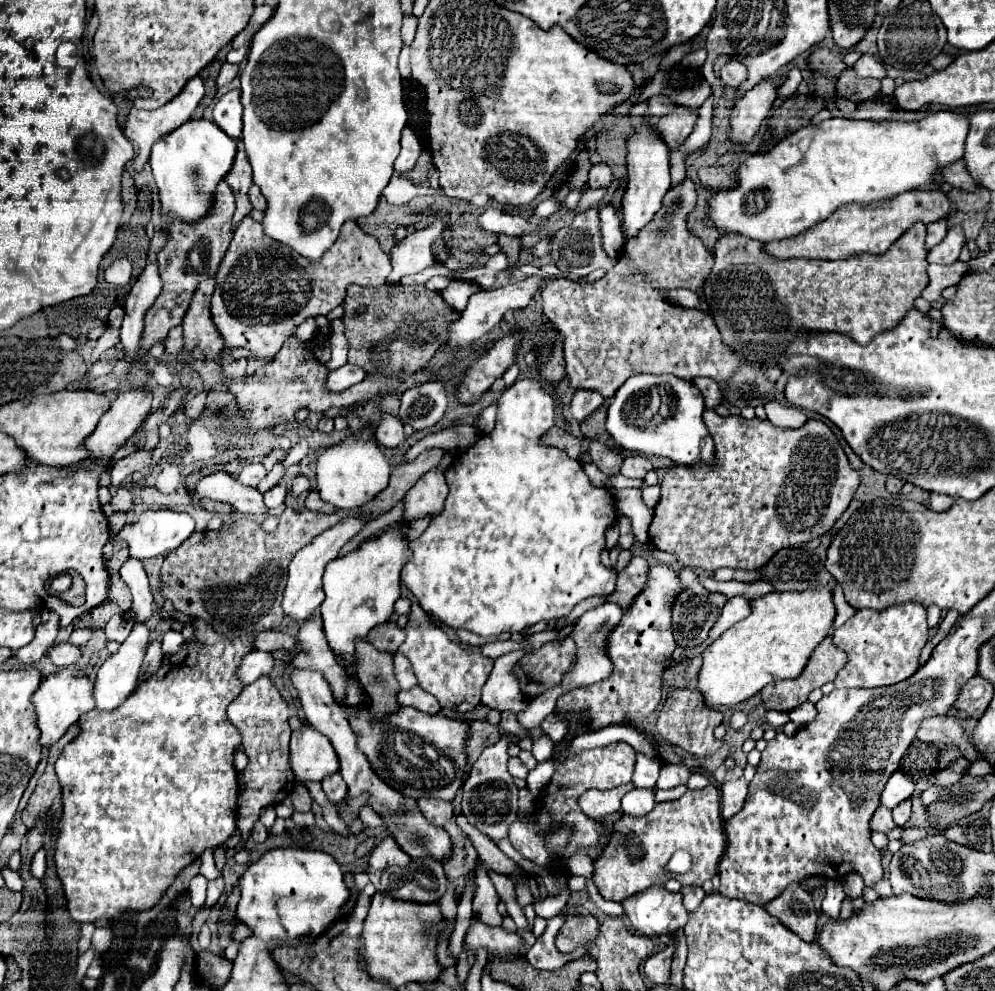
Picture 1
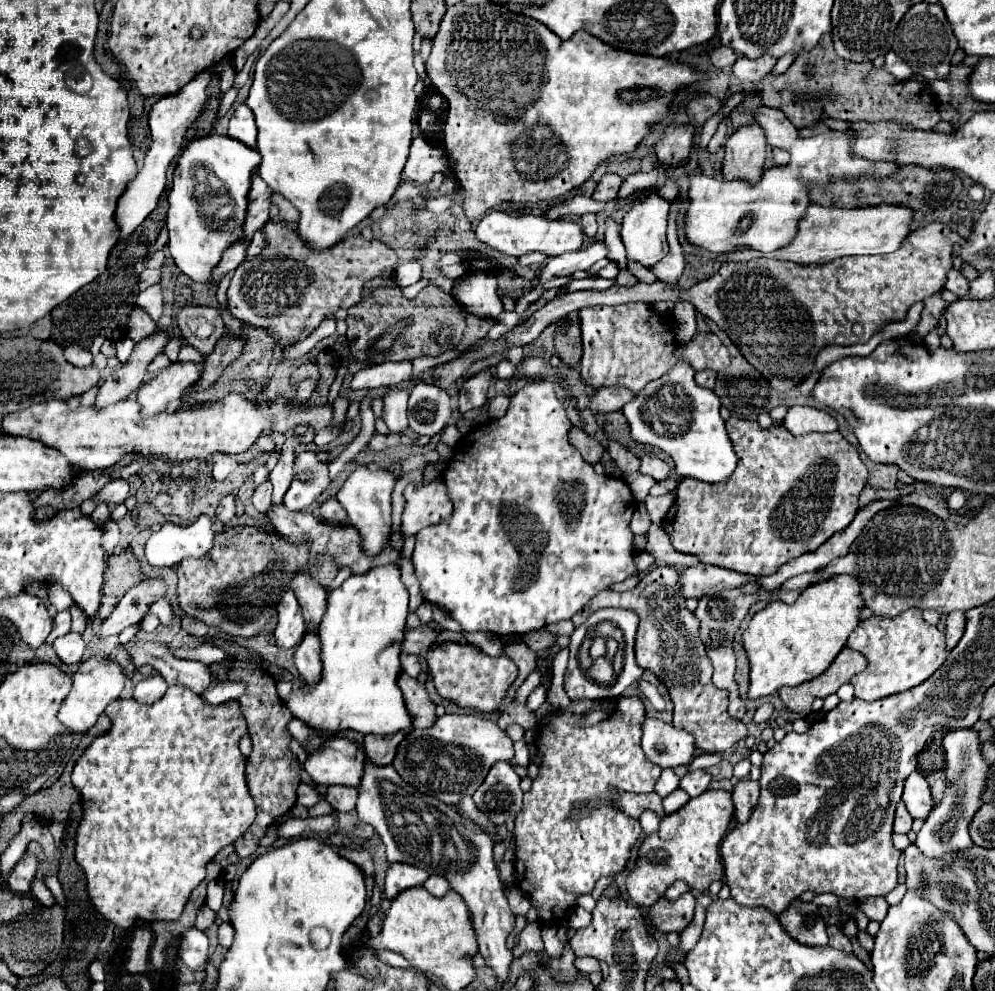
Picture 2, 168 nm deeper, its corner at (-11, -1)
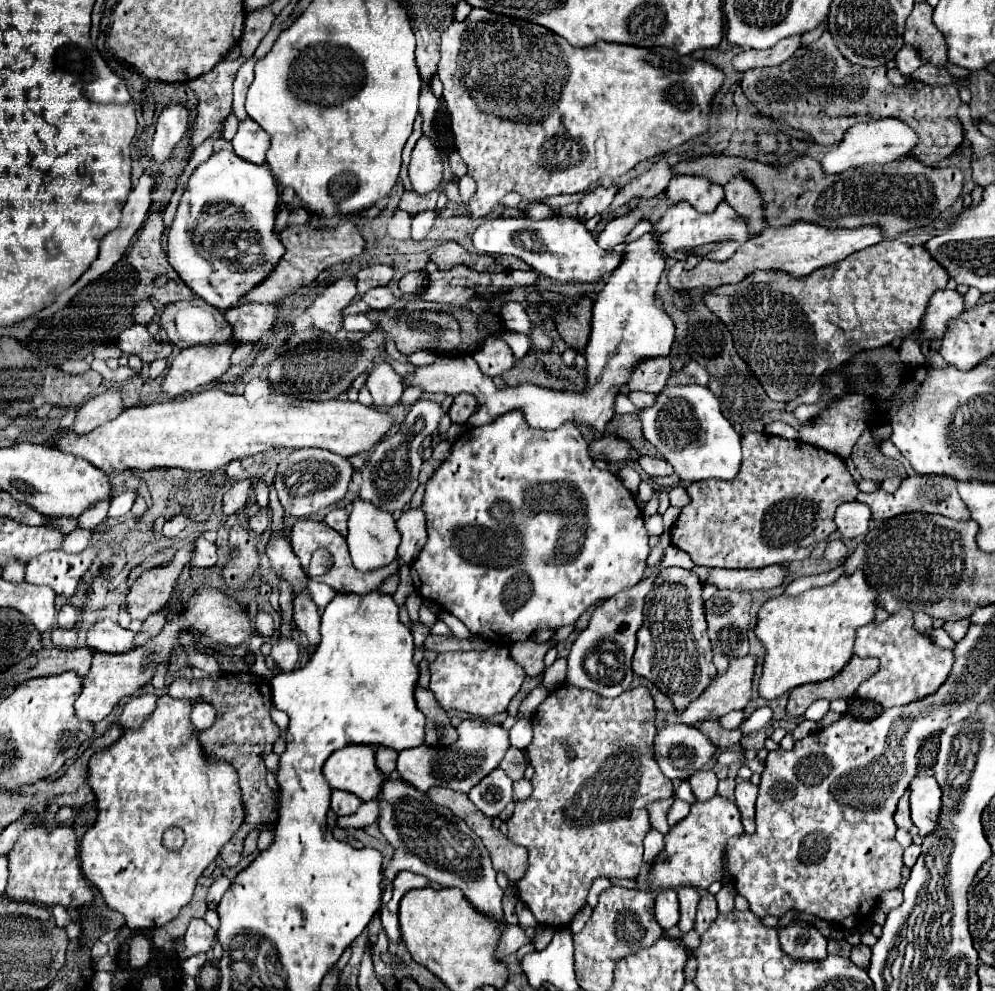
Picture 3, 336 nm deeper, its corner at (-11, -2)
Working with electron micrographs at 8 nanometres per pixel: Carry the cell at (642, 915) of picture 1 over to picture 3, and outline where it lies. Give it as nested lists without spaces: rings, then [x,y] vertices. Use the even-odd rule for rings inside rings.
[[[681,887],[679,889],[679,905],[681,905],[681,919],[679,919],[679,929],[683,933],[691,931],[695,925],[695,911],[699,905],[701,893],[695,887]]]

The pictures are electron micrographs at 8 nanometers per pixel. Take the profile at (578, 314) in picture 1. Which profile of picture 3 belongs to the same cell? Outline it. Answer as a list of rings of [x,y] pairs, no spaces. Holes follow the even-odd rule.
[[[667,357],[649,359],[649,361],[643,361],[635,367],[635,373],[631,375],[627,387],[631,391],[659,393],[659,391],[663,391],[669,373],[671,373],[671,363]]]

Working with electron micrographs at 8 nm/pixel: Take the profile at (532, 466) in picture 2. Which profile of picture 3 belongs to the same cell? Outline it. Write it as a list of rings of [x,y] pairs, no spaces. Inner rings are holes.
[[[511,411],[501,415],[489,425],[471,429],[463,437],[459,437],[445,461],[435,469],[431,479],[425,483],[425,497],[423,497],[423,513],[427,517],[427,545],[419,553],[419,557],[411,565],[411,579],[415,589],[425,601],[431,601],[433,605],[453,613],[457,619],[461,619],[467,629],[487,639],[489,643],[515,643],[521,639],[529,639],[537,629],[559,629],[565,625],[575,625],[577,619],[595,603],[613,597],[615,593],[629,589],[637,585],[647,569],[647,557],[649,557],[649,545],[647,545],[647,529],[643,525],[643,515],[631,495],[621,483],[617,475],[611,471],[601,471],[593,465],[593,459],[589,455],[589,445],[581,437],[575,423],[563,423],[563,427],[553,431],[537,431],[527,425],[525,417],[519,415],[521,411]]]

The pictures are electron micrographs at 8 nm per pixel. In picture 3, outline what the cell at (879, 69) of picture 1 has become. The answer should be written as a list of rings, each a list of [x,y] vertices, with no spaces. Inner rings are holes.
[[[905,45],[905,47],[897,53],[895,61],[897,61],[897,69],[899,69],[905,77],[911,77],[911,73],[923,65],[921,53],[919,53],[915,47],[909,47],[909,45]]]

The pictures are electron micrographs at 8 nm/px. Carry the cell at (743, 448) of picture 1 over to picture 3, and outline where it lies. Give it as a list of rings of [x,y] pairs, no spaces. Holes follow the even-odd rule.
[[[749,431],[743,439],[741,469],[731,481],[697,481],[687,487],[691,503],[683,507],[673,525],[673,545],[691,555],[695,565],[723,569],[761,569],[805,559],[819,541],[837,531],[833,515],[845,501],[855,501],[859,489],[841,457],[803,441],[789,441],[769,433]]]

